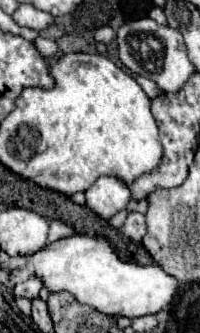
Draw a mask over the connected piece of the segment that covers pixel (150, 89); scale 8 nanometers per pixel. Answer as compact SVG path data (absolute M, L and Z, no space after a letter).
M136 75L134 79L142 85L144 93L146 93L150 99L156 99L156 97L160 97L160 95L162 95L162 91L154 85L154 81L150 81L150 79L146 79L146 77L140 77L140 75Z

